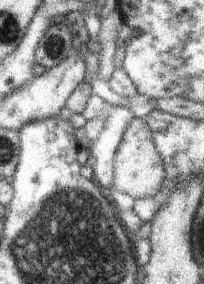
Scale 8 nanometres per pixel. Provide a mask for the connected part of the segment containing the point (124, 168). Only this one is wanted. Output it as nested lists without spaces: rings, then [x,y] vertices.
[[[133,117],[125,129],[122,140],[114,157],[114,178],[111,189],[131,195],[133,199],[154,197],[163,190],[163,161],[155,147],[151,130],[143,118]]]

